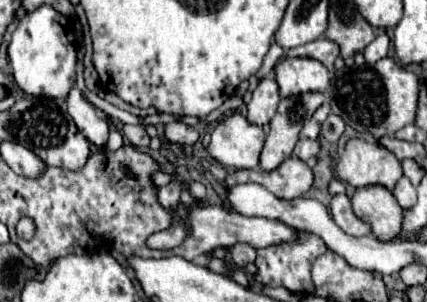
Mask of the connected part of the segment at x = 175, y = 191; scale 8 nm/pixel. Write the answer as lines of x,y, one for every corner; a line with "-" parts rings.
172,180
170,184
158,188
158,204
164,208
176,208
180,200
180,192
182,192
182,184
178,180

